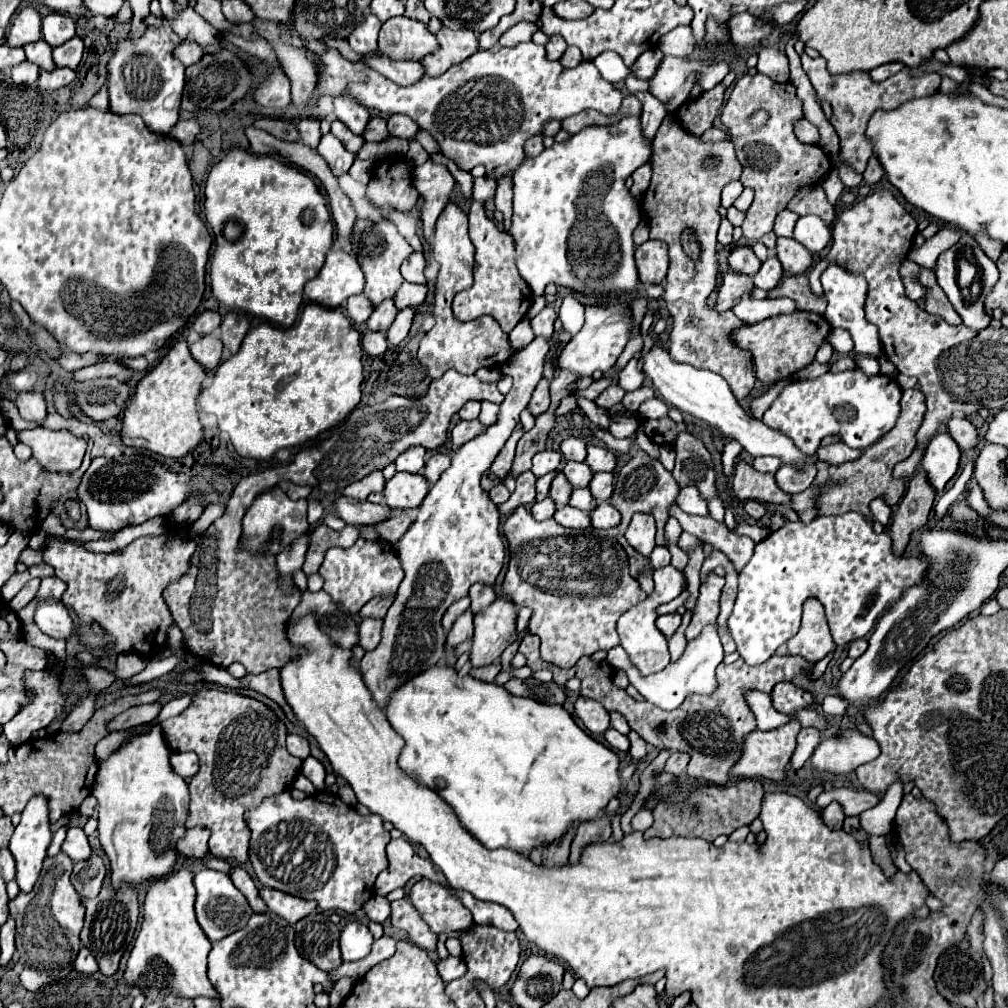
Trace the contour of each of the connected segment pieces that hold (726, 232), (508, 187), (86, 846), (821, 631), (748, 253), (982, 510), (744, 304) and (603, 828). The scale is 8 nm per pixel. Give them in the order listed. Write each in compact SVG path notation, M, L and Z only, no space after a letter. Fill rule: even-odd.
M722 219L718 234L717 241L725 246L729 246L733 243L733 225L726 219Z
M500 179L496 181L496 195L494 195L494 205L498 211L502 211L504 219L508 221L512 215L512 183L508 179Z
M70 825L68 827L68 833L66 833L66 839L62 843L62 851L76 863L76 861L84 861L90 857L90 843L88 843L88 837L86 833L82 831L82 827L78 825Z
M808 599L804 603L802 627L786 645L790 655L800 655L812 663L836 651L836 643L832 641L832 635L828 631L828 623L824 617L824 607L816 599Z
M736 247L728 255L728 265L732 271L736 271L740 275L754 275L760 267L760 261L750 247Z
M970 479L968 485L966 485L966 489L968 489L968 503L970 503L970 507L974 511L978 511L982 517L988 517L992 513L992 509L988 507L988 503L986 503L986 499L982 495L980 485L974 479Z
M748 293L742 295L742 299L734 305L734 315L738 319L742 319L744 323L758 323L764 321L768 317L780 315L780 313L794 313L796 311L796 303L788 297L778 297L778 299L752 299Z
M608 815L578 823L578 831L576 831L576 837L572 841L572 855L570 855L572 863L580 857L582 847L586 847L588 843L594 843L594 841L602 841L608 835L610 835L610 817Z

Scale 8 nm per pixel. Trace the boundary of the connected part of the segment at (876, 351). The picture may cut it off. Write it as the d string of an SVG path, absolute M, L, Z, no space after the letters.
M830 265L824 273L822 273L822 287L824 287L824 295L828 299L828 309L826 309L826 319L832 327L842 327L852 335L854 341L854 351L856 353L864 353L864 355L872 355L872 357L880 357L882 355L882 343L878 339L878 329L866 321L864 317L864 301L868 295L868 283L860 273L852 273L846 271L840 265Z

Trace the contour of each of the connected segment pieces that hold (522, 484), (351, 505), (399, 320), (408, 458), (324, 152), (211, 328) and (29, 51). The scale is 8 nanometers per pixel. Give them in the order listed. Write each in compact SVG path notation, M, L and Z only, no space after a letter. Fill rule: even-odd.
M526 471L522 473L518 479L516 479L516 489L514 493L510 495L510 499L500 505L500 511L504 515L510 515L518 505L528 505L534 501L534 495L536 495L536 489L534 489L534 483L536 483L536 477L532 475L532 471Z
M338 497L334 503L336 515L348 525L374 525L392 517L392 509L386 505L374 505L352 497Z
M410 307L406 309L400 309L394 323L390 325L390 329L386 331L386 339L390 345L398 345L400 341L404 341L404 337L408 335L410 331L410 325L412 325L412 319L414 319L414 311Z
M412 447L410 451L404 451L396 461L396 471L406 471L406 473L422 473L426 461L426 449L424 447Z
M332 133L322 135L316 151L326 159L326 163L330 165L330 171L332 171L336 177L348 173L348 169L350 169L352 163L354 163L354 155L352 155L350 151L346 151L346 149L342 147L342 143L340 143Z
M204 311L200 315L196 315L194 319L194 329L200 333L200 335L208 335L208 333L214 333L218 327L220 327L220 315L216 311Z
M36 41L36 43L28 43L24 45L26 51L26 59L30 63L36 63L40 69L54 69L54 61L52 61L52 47L46 41Z

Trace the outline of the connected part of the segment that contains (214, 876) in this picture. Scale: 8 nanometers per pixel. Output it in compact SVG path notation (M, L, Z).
M200 869L194 875L194 887L196 887L196 905L194 905L196 919L210 941L220 941L228 937L230 933L242 929L248 923L250 915L254 913L246 897L232 885L226 873L212 871L212 869Z

